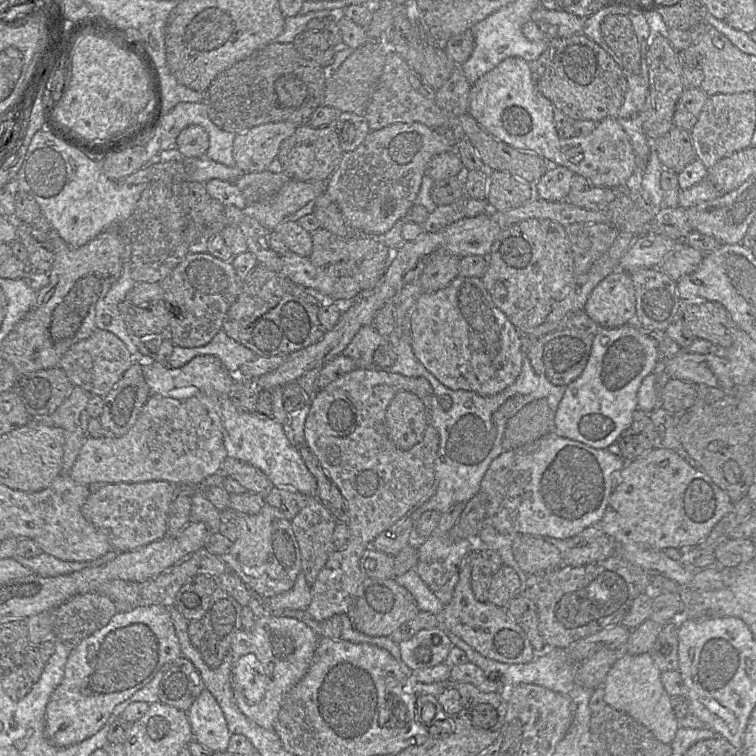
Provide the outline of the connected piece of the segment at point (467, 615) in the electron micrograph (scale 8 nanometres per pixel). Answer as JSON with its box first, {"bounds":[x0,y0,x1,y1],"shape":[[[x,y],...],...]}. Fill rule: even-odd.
{"bounds":[438,547,538,663],"shape":[[[475,547],[463,558],[459,579],[452,599],[444,605],[438,616],[438,626],[452,632],[478,653],[503,663],[528,663],[538,654],[531,645],[526,633],[509,614],[506,607],[478,601],[471,588],[472,561],[481,547]]]}

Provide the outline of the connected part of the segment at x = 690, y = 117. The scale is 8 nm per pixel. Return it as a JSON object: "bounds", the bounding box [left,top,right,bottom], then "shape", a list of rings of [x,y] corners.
{"bounds":[673,88,707,131],"shape":[[[685,88],[677,101],[673,125],[691,131],[699,118],[707,97],[701,88]]]}

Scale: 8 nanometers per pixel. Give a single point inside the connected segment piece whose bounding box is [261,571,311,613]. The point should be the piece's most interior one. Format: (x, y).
(298, 597)

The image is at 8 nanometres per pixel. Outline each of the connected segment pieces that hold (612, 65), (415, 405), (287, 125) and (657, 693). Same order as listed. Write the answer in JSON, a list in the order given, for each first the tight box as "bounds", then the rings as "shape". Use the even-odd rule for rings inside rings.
[{"bounds":[530,33,627,122],"shape":[[[580,33],[567,38],[547,40],[547,47],[538,59],[530,62],[532,79],[537,90],[561,110],[571,121],[591,120],[600,122],[616,117],[623,103],[627,80],[616,61],[597,43]]]},{"bounds":[386,391,427,450],"shape":[[[408,391],[398,392],[386,410],[387,433],[394,445],[409,450],[419,443],[427,428],[423,401]]]},{"bounds":[233,122,296,173],"shape":[[[269,122],[237,134],[233,142],[235,166],[244,173],[267,170],[277,158],[281,142],[296,128],[290,122]]]},{"bounds":[600,652,680,745],"shape":[[[624,652],[619,655],[600,687],[604,689],[604,701],[608,706],[627,713],[643,724],[659,741],[671,745],[680,727],[680,720],[673,712],[671,697],[663,686],[661,675],[650,653],[631,655]]]}]

